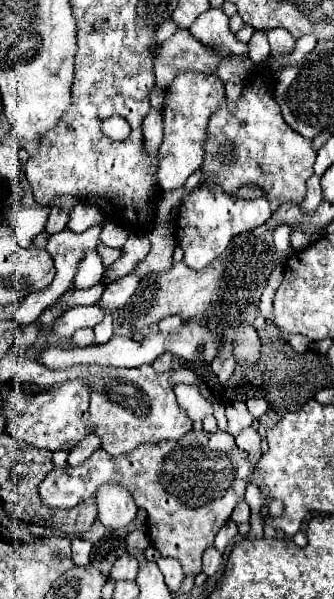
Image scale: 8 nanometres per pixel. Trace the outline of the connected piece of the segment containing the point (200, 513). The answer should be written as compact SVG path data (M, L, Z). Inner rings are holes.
M190 431L180 439L160 441L160 443L144 443L138 445L134 451L124 453L120 457L110 457L104 449L96 449L90 459L86 459L80 467L54 467L46 479L40 483L40 497L42 503L50 507L74 507L96 491L98 485L106 481L116 481L132 493L136 505L146 509L148 525L156 531L150 531L150 543L160 551L162 557L174 557L182 563L184 575L196 577L202 571L202 553L206 547L212 545L220 527L230 519L234 507L244 501L246 485L252 475L254 465L248 459L248 453L238 449L234 437L224 431L204 433L204 431Z

